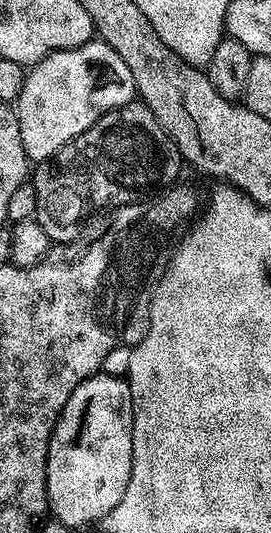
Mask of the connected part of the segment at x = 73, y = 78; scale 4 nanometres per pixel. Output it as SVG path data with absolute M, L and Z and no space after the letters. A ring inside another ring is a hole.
M91 40L71 50L58 50L55 54L49 54L42 61L34 63L25 75L23 88L16 101L20 120L20 140L24 140L27 159L34 164L45 162L60 148L64 148L64 144L80 136L80 132L92 128L92 124L96 124L96 120L100 120L102 114L135 101L135 98L132 72L128 72L124 60L120 60L120 56L116 56L116 52L112 52L112 48L108 48L106 42Z

